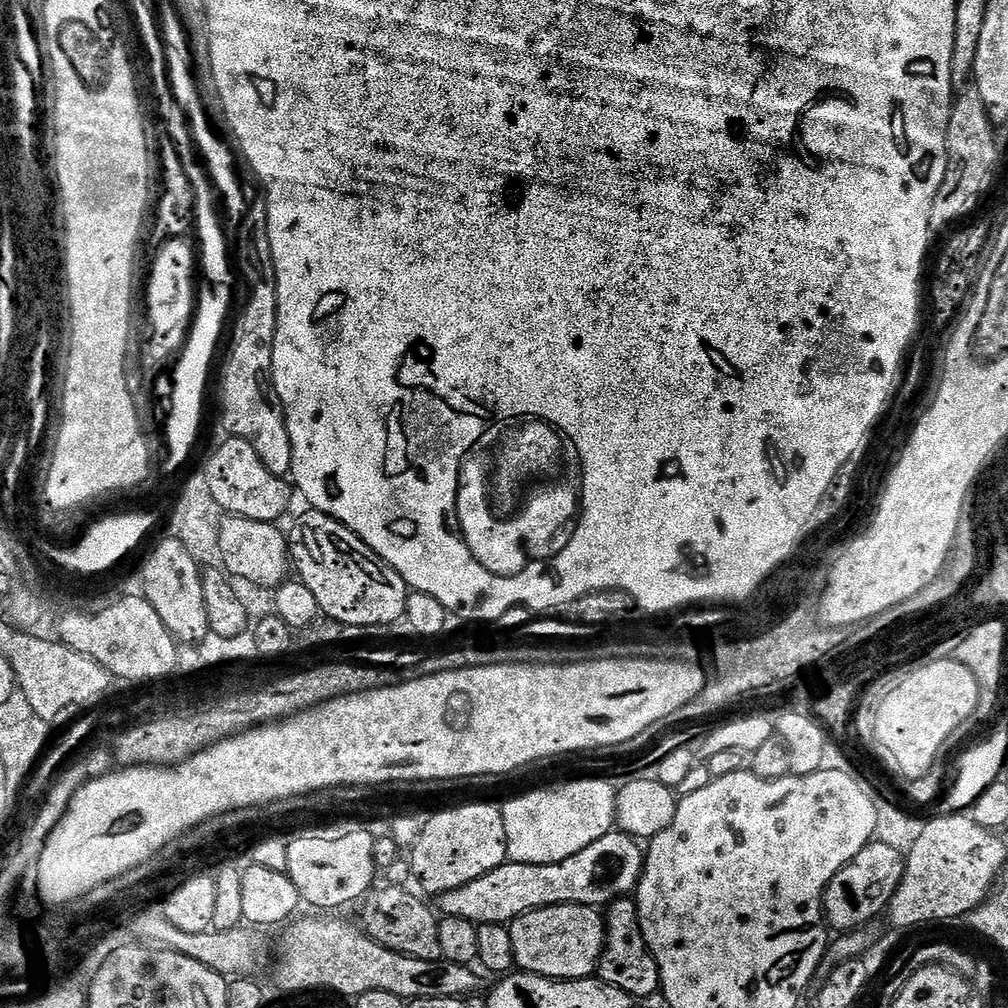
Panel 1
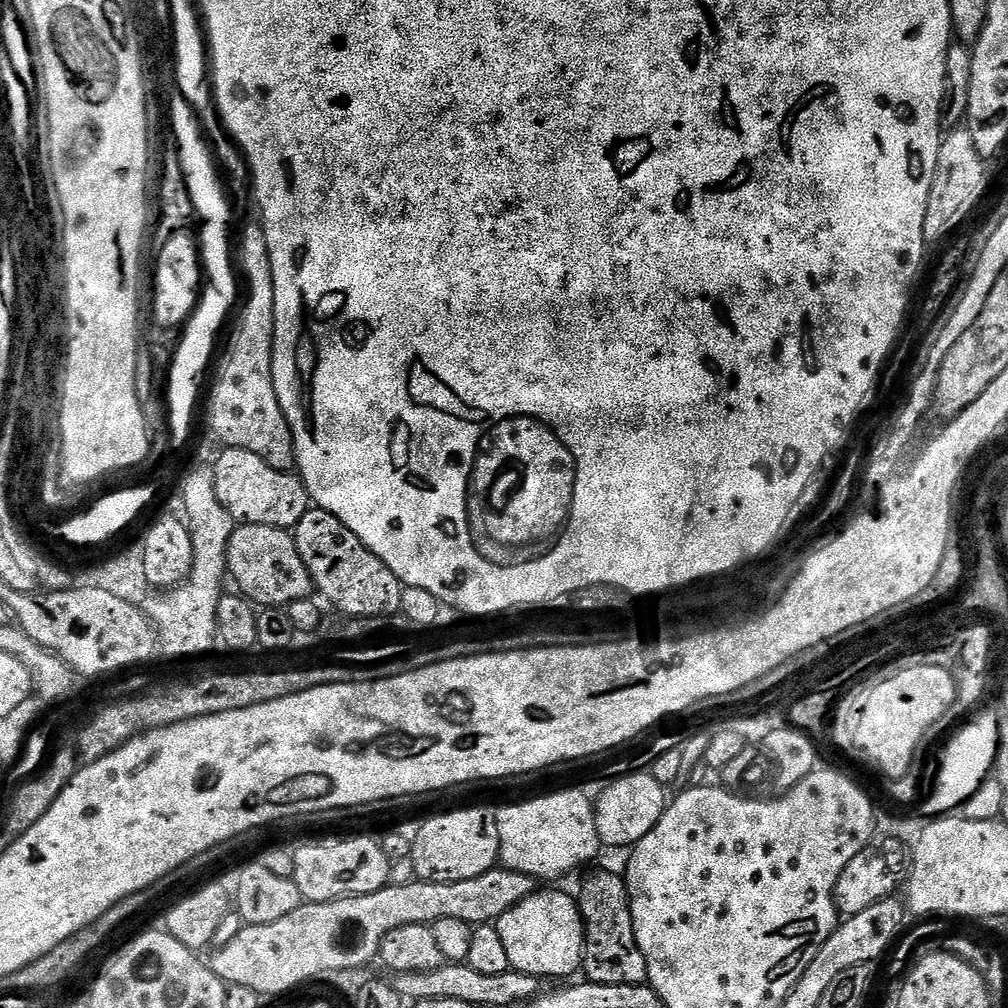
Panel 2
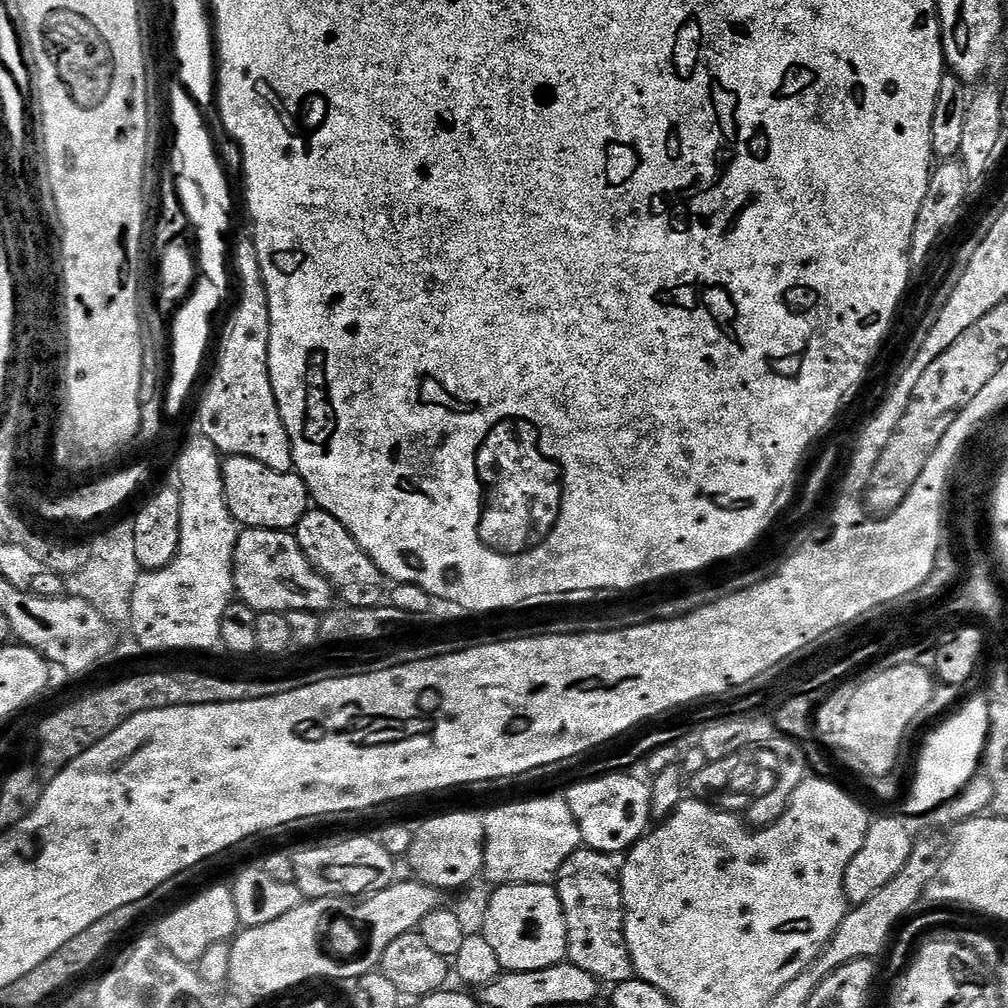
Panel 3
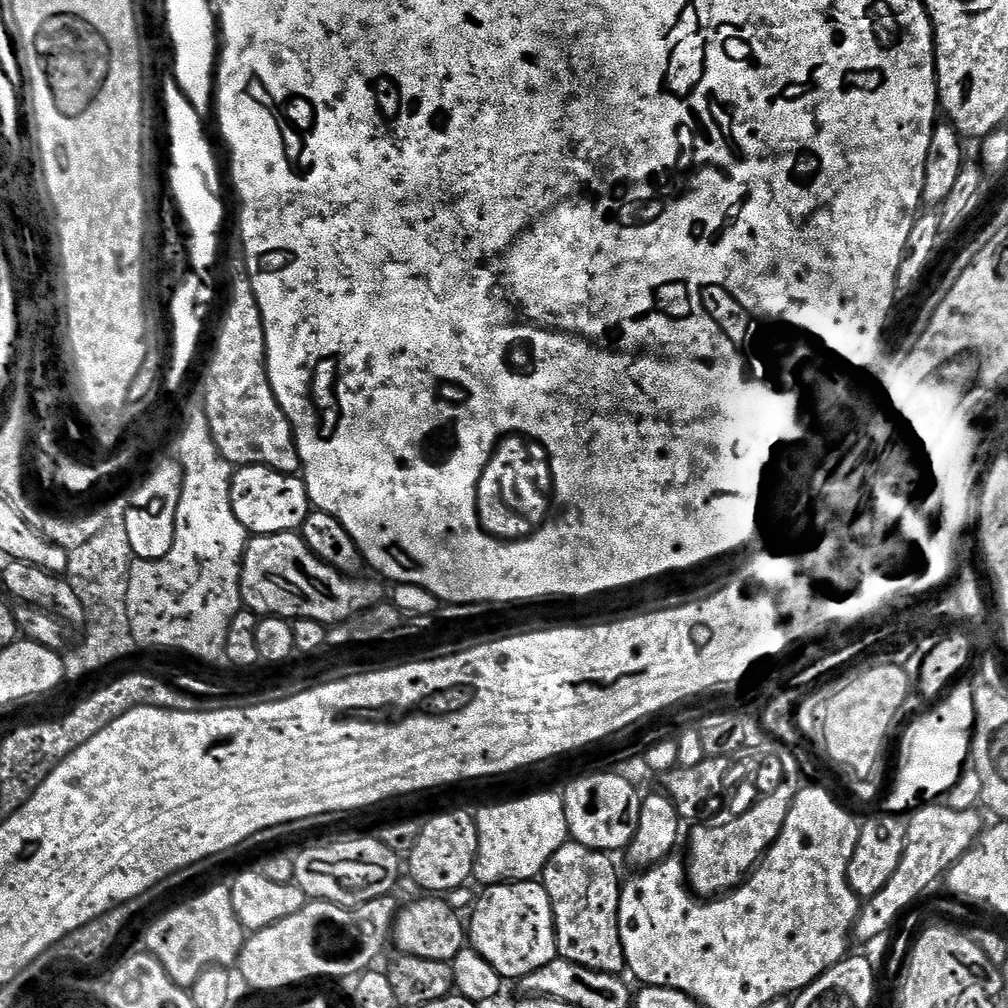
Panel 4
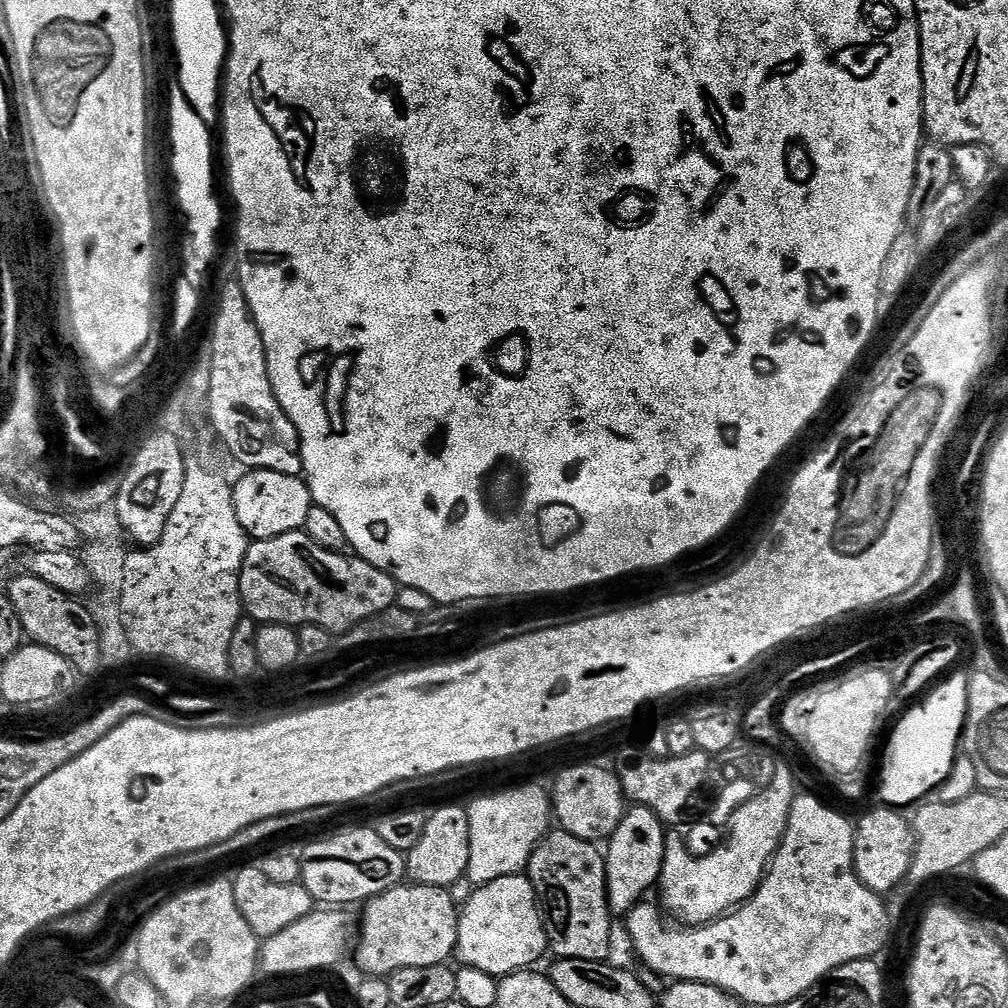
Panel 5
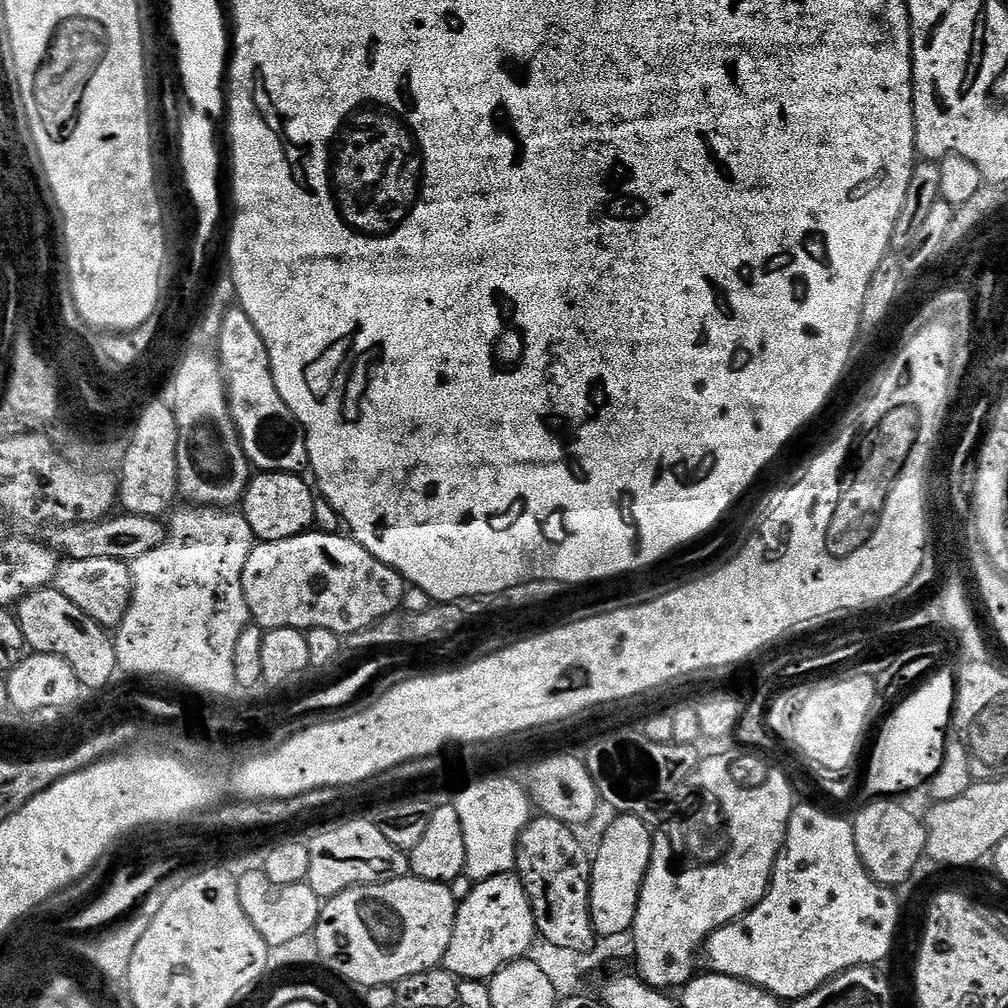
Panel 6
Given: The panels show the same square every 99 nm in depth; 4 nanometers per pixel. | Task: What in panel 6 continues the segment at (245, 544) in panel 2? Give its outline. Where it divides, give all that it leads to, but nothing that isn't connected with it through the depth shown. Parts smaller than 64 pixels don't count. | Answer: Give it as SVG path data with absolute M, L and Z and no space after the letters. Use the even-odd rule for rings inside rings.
M309 530L294 538L257 543L250 550L250 558L246 558L246 570L242 570L242 590L248 615L265 630L321 628L334 630L334 634L343 638L366 630L392 612L401 611L405 589L404 577L374 558L374 554L367 552L351 535L319 530Z

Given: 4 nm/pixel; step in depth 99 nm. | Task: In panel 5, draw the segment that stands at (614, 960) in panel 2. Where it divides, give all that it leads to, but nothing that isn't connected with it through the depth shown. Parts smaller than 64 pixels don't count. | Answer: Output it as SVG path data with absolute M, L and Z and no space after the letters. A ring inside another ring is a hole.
M563 830L549 831L534 850L526 869L528 881L534 886L536 899L540 901L540 911L544 918L544 929L548 935L549 949L557 957L566 960L598 960L609 959L608 951L612 944L612 919L614 913L608 907L608 887L606 886L605 853L600 852L595 843L583 840Z

